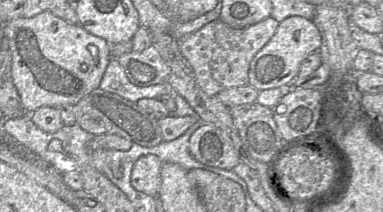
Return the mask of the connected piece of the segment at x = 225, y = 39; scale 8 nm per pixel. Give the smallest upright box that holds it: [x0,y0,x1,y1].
[178,16,279,95]

